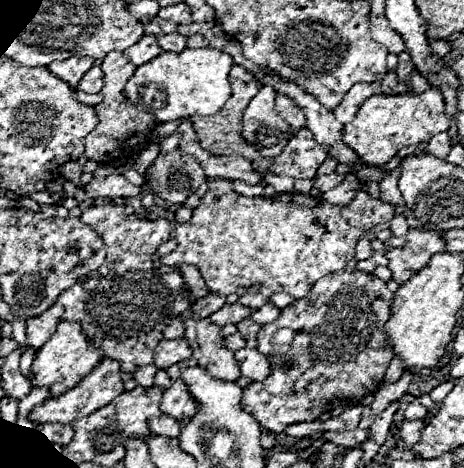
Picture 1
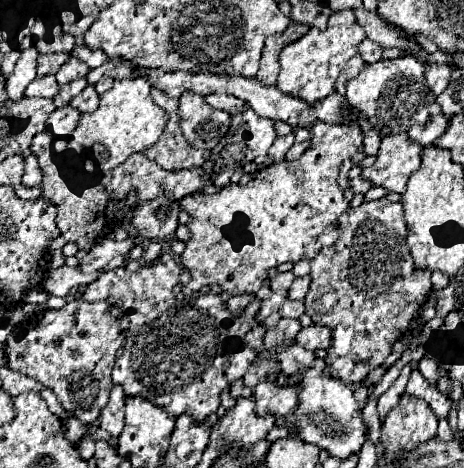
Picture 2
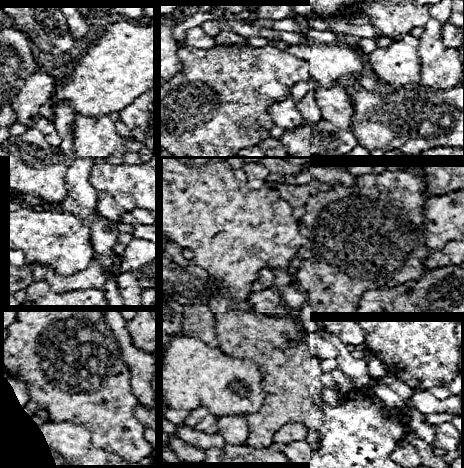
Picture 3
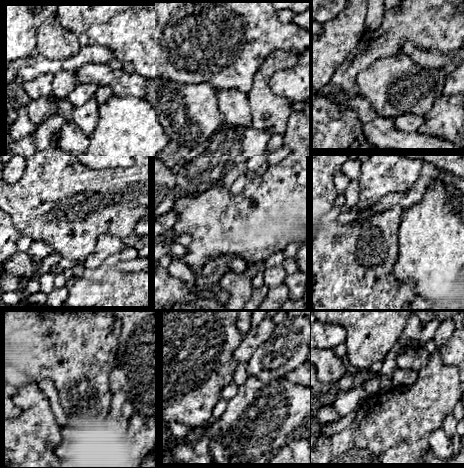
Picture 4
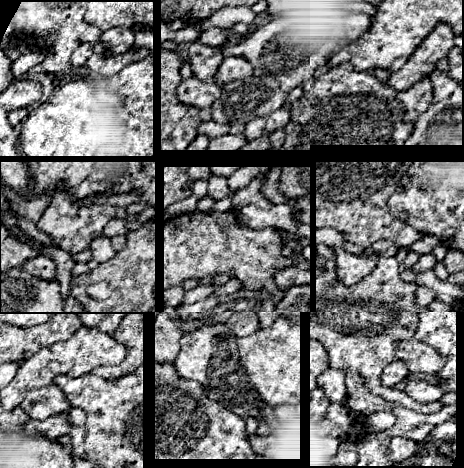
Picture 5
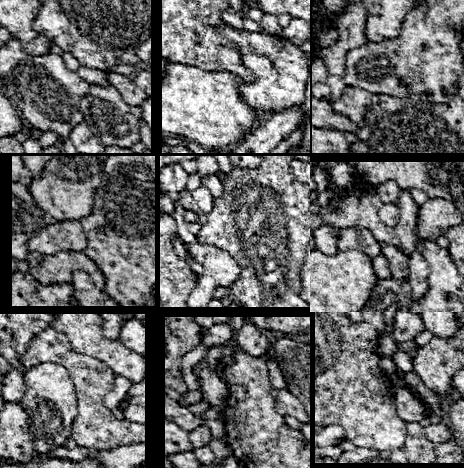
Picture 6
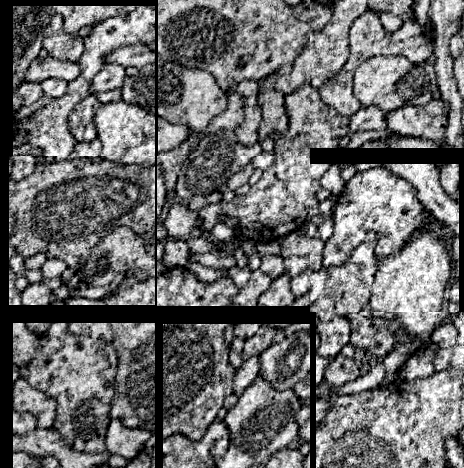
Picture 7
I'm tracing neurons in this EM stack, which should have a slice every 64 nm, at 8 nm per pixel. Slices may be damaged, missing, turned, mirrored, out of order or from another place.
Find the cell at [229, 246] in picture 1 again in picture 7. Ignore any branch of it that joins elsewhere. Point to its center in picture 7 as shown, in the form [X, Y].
[290, 189]

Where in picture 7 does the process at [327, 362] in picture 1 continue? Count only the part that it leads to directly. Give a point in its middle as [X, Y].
[336, 299]

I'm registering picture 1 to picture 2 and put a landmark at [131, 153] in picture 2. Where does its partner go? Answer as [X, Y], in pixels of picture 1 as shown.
[185, 113]

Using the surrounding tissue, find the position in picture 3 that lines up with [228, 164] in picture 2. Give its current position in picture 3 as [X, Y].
[181, 275]

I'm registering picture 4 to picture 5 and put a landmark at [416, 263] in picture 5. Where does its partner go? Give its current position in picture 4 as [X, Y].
[53, 279]

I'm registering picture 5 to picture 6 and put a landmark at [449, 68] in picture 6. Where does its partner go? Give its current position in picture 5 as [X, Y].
[425, 215]

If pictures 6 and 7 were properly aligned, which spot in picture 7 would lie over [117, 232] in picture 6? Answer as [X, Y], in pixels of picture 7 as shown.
[234, 51]

